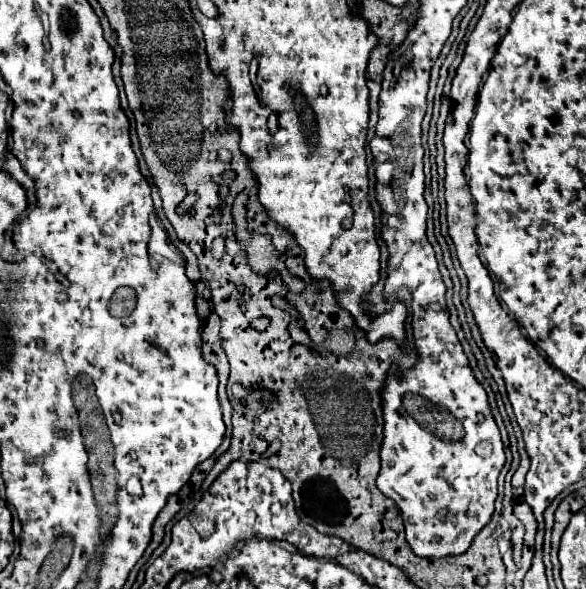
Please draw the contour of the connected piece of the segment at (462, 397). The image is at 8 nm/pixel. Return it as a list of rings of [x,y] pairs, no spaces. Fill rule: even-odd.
[[[392,205],[392,209],[388,209],[388,213],[382,215],[382,239],[386,241],[388,245],[388,253],[390,253],[390,265],[388,265],[388,281],[386,281],[386,291],[388,293],[394,293],[398,291],[402,285],[406,285],[410,291],[412,291],[412,309],[414,309],[414,321],[412,321],[412,327],[414,327],[414,345],[416,345],[416,351],[420,355],[420,361],[416,361],[414,369],[410,369],[406,375],[404,375],[404,381],[388,381],[388,389],[384,389],[384,449],[380,451],[380,459],[382,459],[382,471],[378,475],[378,489],[386,495],[386,497],[396,497],[396,505],[402,513],[402,519],[404,519],[404,527],[406,527],[406,541],[412,549],[414,555],[418,557],[448,557],[448,555],[462,555],[468,551],[468,547],[472,545],[472,539],[482,531],[482,527],[486,527],[490,523],[490,517],[494,513],[494,501],[496,501],[496,481],[498,481],[498,473],[500,469],[504,467],[506,463],[506,455],[504,455],[504,447],[502,447],[502,439],[500,439],[500,431],[496,427],[496,421],[494,421],[494,415],[492,415],[492,409],[490,409],[490,403],[488,403],[488,395],[486,391],[482,391],[482,385],[474,379],[474,373],[468,365],[468,357],[464,355],[462,351],[462,345],[456,337],[456,331],[454,327],[450,325],[450,319],[448,319],[448,309],[446,309],[445,293],[446,287],[442,280],[442,275],[438,271],[438,263],[436,263],[436,257],[434,257],[434,249],[432,245],[428,243],[426,239],[426,215],[428,215],[428,209],[400,209],[400,205]],[[434,439],[442,441],[444,445],[436,445]],[[482,441],[488,441],[492,443],[492,453],[488,457],[480,457],[476,455],[476,445],[482,443]]]

